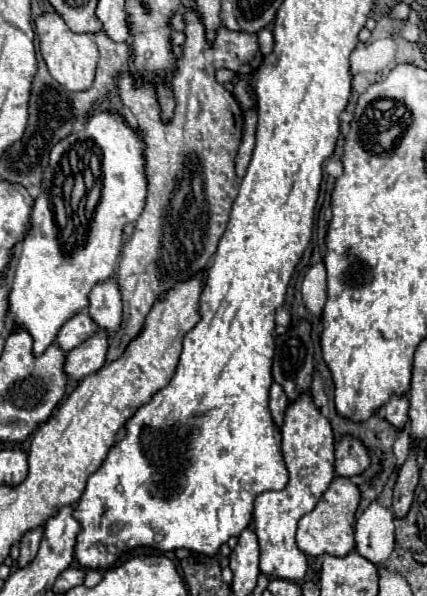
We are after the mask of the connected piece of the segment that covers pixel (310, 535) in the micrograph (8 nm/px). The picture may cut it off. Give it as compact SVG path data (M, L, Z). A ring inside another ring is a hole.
M335 476L329 488L323 492L319 498L317 506L313 512L305 514L299 520L297 528L297 546L301 552L307 556L321 556L321 554L335 554L335 556L345 556L355 548L355 538L353 538L353 524L355 524L355 512L361 502L361 492L359 488L343 476Z

